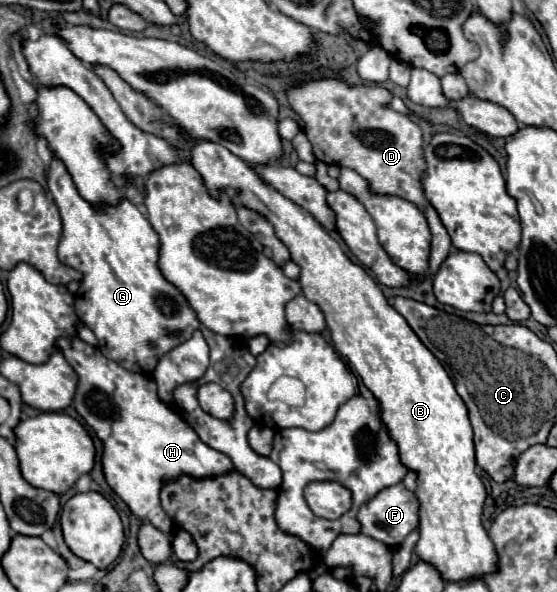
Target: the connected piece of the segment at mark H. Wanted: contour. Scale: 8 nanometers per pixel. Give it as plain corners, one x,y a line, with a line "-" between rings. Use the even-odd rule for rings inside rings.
80,337
60,339
58,347
62,349
66,361
74,367
74,371
80,377
76,397
74,397
74,407
80,413
80,417
86,421
86,425
92,427
104,443
102,467
104,467
108,485
122,497
122,501
130,507
130,511
136,517
140,517
146,523
152,523
162,533
174,533
176,527
172,525
172,521
168,519
168,515
164,513
164,509
160,505
162,485
178,481
182,475
188,475
194,479
224,475
234,469
232,459
228,455
208,447
206,443
202,443
200,437
196,433
192,433
188,423
168,403
160,401
160,397
156,393
156,383
152,377
148,377
148,375
144,377
140,373
126,371
118,363
112,363
110,359
106,359
96,347
84,343

